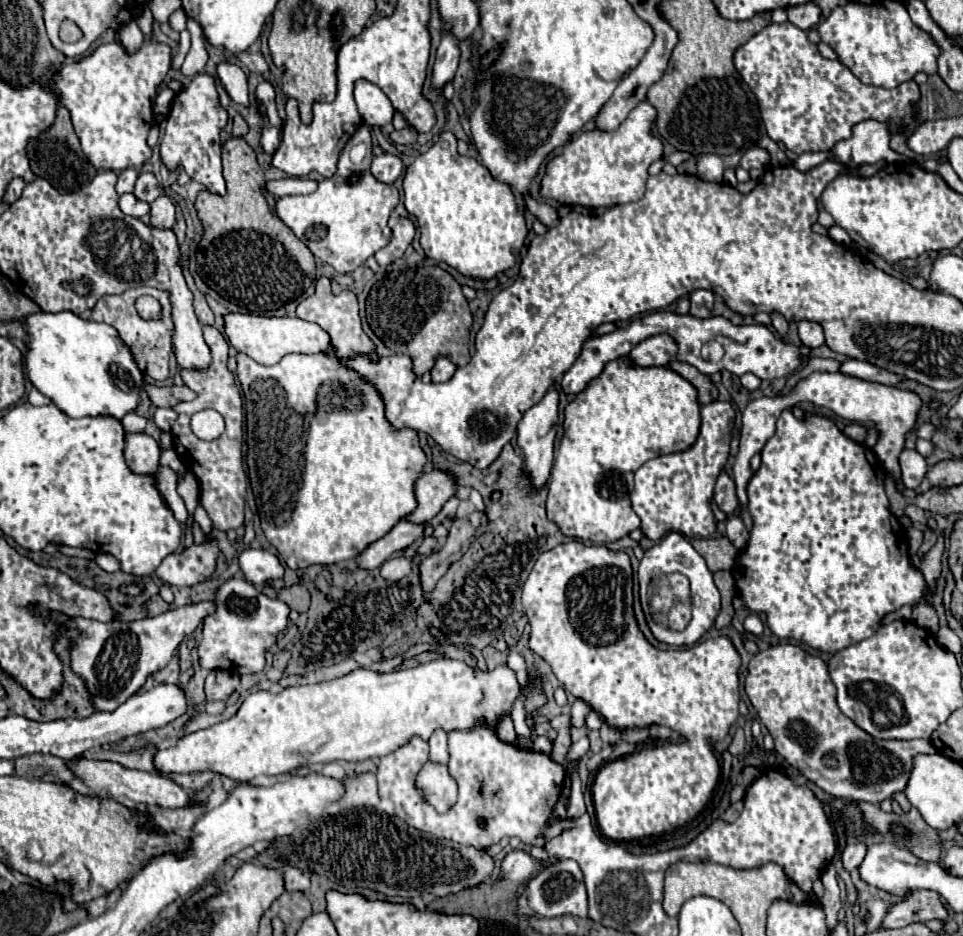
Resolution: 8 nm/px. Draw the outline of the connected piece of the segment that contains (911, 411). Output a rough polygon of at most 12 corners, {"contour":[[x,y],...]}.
{"contour":[[815,372],[789,396],[873,426],[873,452],[898,456],[923,400],[911,390]]}

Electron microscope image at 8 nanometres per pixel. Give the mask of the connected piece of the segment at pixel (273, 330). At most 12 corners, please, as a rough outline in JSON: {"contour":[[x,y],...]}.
{"contour":[[225,314],[237,352],[277,364],[329,352],[329,334],[301,318]]}

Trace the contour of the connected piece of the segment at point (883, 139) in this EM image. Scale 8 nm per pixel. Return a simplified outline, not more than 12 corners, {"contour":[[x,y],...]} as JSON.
{"contour":[[863,120],[833,146],[843,164],[901,162],[889,124]]}

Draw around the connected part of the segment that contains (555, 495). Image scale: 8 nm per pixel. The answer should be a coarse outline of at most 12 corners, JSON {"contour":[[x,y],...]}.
{"contour":[[605,366],[565,408],[547,518],[615,542],[647,460],[699,434],[667,366]]}

